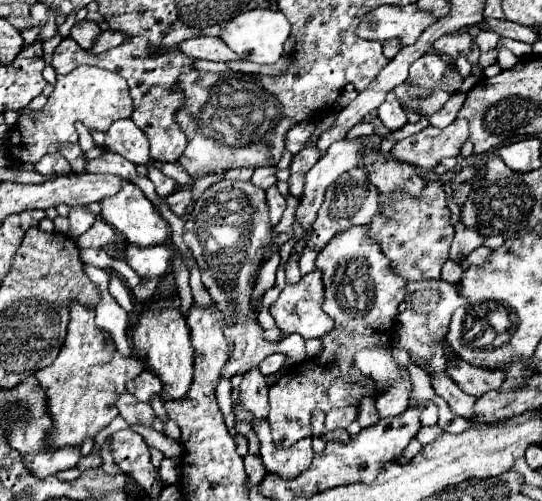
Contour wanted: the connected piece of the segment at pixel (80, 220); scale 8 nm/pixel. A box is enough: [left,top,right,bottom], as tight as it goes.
[69,204,95,238]

